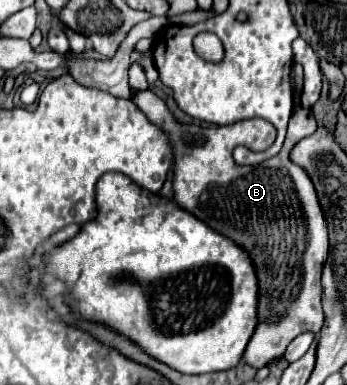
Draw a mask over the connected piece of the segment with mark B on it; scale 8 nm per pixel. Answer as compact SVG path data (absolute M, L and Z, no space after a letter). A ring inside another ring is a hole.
M151 16L149 20L141 22L125 36L115 56L105 58L105 62L85 56L71 56L71 52L35 54L33 50L29 60L39 70L55 70L59 66L65 66L79 84L93 86L113 96L123 96L135 102L155 126L161 126L165 130L175 156L175 202L207 222L219 234L229 236L253 258L259 276L259 326L245 350L243 360L260 369L271 360L281 358L295 336L307 330L315 330L317 334L323 326L319 278L329 252L327 222L309 174L289 158L293 146L317 130L317 122L309 108L295 104L281 152L269 160L263 160L259 166L237 166L233 160L233 148L239 144L247 144L247 148L251 150L269 148L275 140L275 128L271 124L261 118L245 120L233 126L209 128L183 124L171 114L167 104L155 92L131 90L127 80L131 52L141 38L155 36L163 26L167 26L167 16Z

